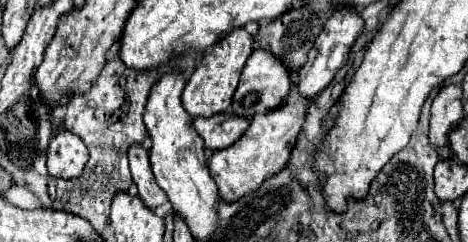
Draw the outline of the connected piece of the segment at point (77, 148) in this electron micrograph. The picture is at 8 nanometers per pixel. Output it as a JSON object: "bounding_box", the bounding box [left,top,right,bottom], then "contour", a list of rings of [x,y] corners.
{"bounding_box":[48,132,88,178],"contour":[[[58,132],[48,146],[48,172],[54,178],[78,178],[88,162],[84,142],[72,132]]]}

